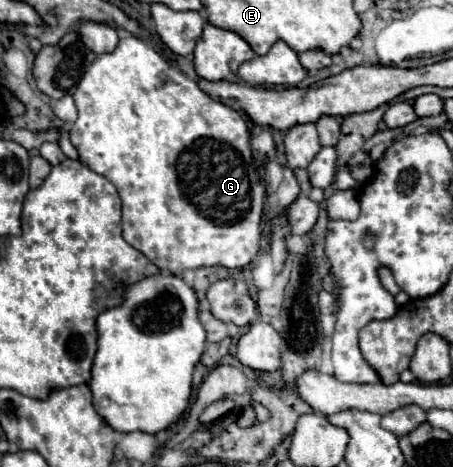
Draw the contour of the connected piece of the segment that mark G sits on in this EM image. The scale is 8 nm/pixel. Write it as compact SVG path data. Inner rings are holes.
M130 35L118 41L118 47L112 53L98 55L94 63L86 69L82 81L78 83L78 89L74 93L74 101L78 107L78 119L70 127L70 141L78 149L80 159L84 165L88 165L92 171L104 175L116 189L122 199L122 229L124 229L124 239L142 251L154 265L158 265L162 271L180 275L186 269L196 269L196 267L212 267L212 265L222 265L228 269L238 269L248 265L254 255L258 253L260 247L260 235L262 235L262 207L266 199L266 189L256 173L256 163L252 159L250 151L250 131L232 107L210 99L206 93L202 93L188 75L184 75L178 67L172 67L166 63L166 59L152 49L150 43L144 43L142 39Z

